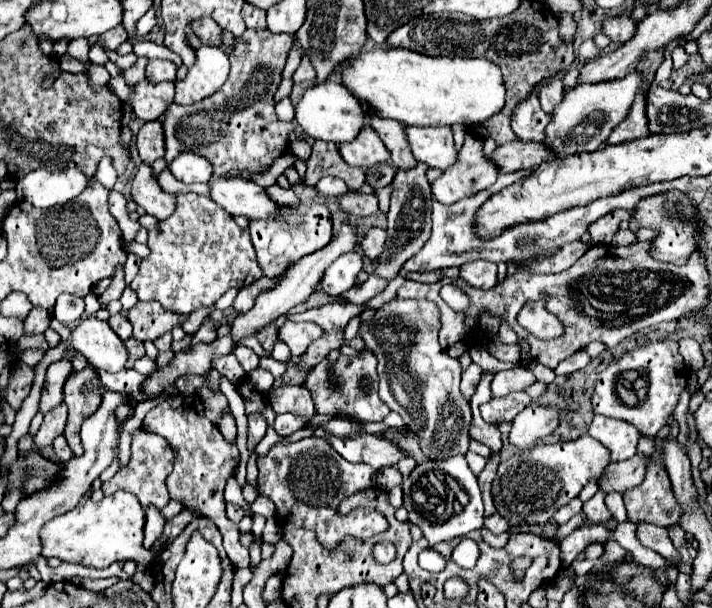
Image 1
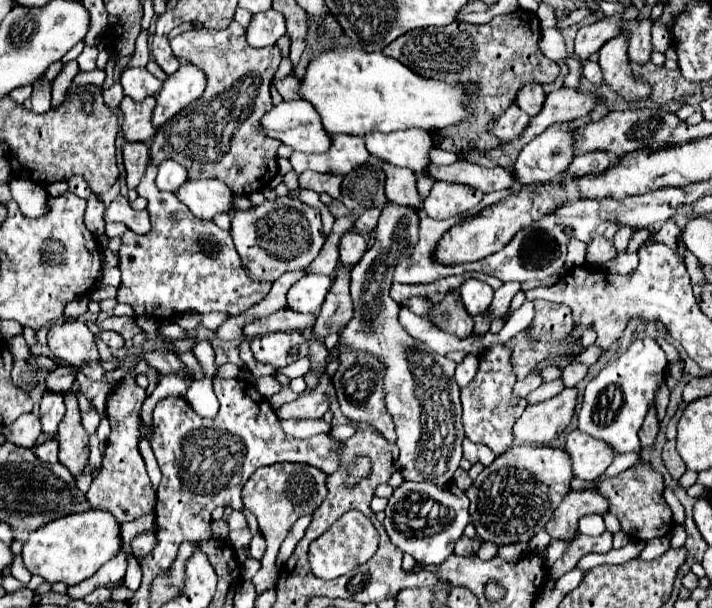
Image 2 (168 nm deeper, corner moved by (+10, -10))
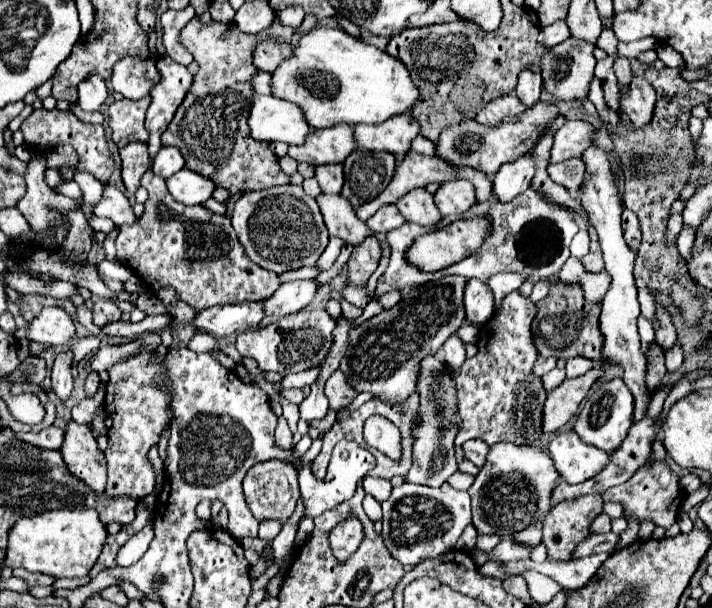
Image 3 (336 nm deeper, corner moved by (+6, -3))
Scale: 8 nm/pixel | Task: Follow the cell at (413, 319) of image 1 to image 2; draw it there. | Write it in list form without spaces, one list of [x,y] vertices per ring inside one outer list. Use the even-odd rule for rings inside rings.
[[[386,202],[382,208],[380,220],[378,220],[378,234],[374,246],[364,254],[364,258],[358,262],[358,266],[352,268],[350,272],[350,296],[354,302],[354,316],[346,324],[346,328],[340,332],[338,338],[338,356],[328,364],[328,376],[332,378],[340,366],[340,352],[342,348],[354,348],[360,352],[370,352],[372,356],[378,358],[378,362],[386,368],[384,374],[384,402],[386,410],[394,420],[396,426],[396,446],[400,448],[400,464],[402,464],[402,476],[404,480],[430,480],[436,482],[438,486],[444,486],[452,480],[456,468],[460,466],[462,460],[462,440],[464,440],[464,430],[462,430],[462,406],[460,406],[460,388],[454,382],[454,368],[456,362],[448,360],[446,356],[430,354],[424,350],[424,344],[412,338],[406,328],[398,322],[398,304],[388,296],[390,284],[392,284],[392,272],[394,268],[406,260],[406,256],[412,254],[414,246],[418,244],[418,232],[420,232],[420,218],[418,210],[414,206],[398,206],[394,202]]]

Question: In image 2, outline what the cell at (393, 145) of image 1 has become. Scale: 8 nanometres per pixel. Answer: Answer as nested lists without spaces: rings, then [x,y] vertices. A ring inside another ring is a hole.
[[[382,162],[382,170],[386,174],[386,196],[390,202],[422,208],[422,200],[416,192],[416,176],[410,174],[408,168],[398,168]]]

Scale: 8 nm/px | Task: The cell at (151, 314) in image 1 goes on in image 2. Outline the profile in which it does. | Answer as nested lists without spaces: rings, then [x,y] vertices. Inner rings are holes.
[[[110,316],[104,322],[100,322],[102,330],[114,330],[118,332],[126,342],[132,340],[132,336],[136,336],[138,332],[142,332],[142,328],[136,324],[134,316]]]

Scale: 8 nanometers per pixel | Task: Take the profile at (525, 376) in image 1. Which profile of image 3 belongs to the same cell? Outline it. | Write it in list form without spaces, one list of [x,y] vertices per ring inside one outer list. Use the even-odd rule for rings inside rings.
[[[538,357],[536,365],[534,365],[534,375],[536,375],[536,377],[542,377],[542,375],[546,375],[550,369],[554,369],[554,367],[556,367],[556,359],[552,359],[552,357],[542,359],[542,357]]]

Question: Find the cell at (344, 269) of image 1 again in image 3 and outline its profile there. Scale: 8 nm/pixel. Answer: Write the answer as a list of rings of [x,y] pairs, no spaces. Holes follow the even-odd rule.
[[[288,281],[282,283],[274,295],[264,299],[266,317],[284,317],[302,311],[316,297],[314,281]]]

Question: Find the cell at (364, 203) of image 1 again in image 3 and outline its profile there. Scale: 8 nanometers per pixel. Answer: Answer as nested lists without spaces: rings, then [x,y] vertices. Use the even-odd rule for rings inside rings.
[[[386,205],[386,207],[380,207],[372,219],[368,219],[368,225],[376,233],[388,233],[388,231],[398,229],[404,221],[406,219],[402,217],[402,213],[398,211],[396,205]]]

